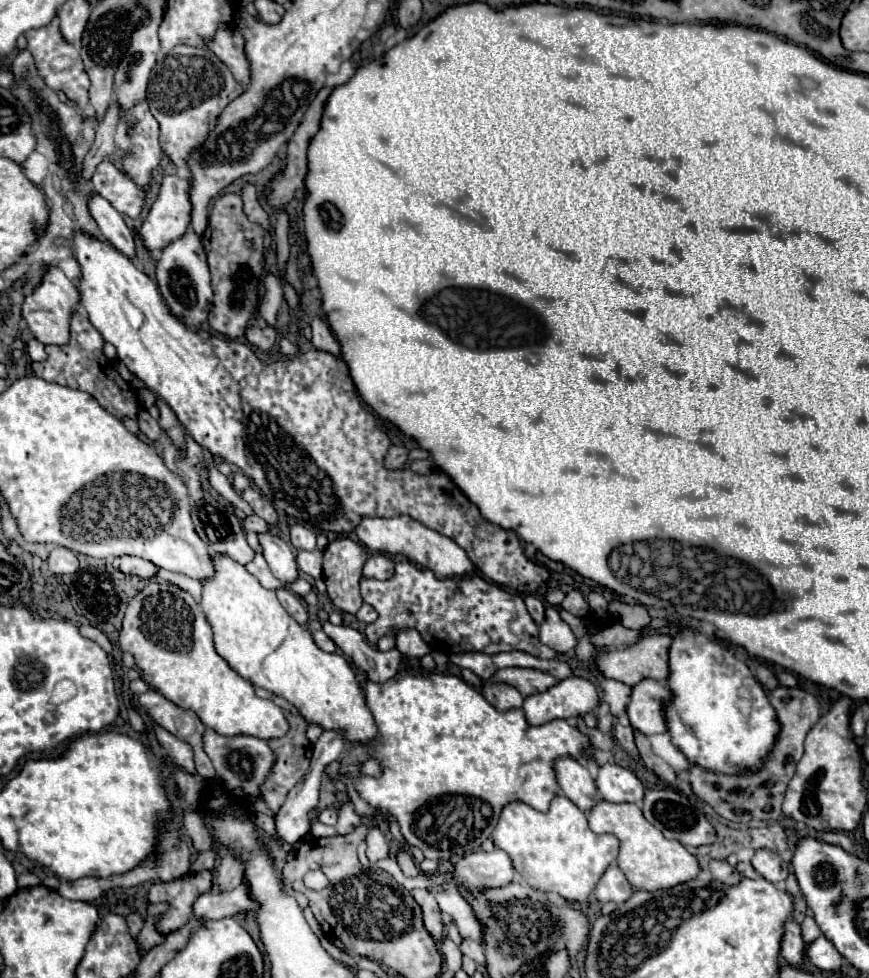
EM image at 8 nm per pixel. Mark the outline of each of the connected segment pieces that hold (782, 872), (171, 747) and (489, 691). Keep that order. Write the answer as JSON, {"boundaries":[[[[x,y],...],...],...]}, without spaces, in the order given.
{"boundaries":[[[[758,849],[752,857],[752,865],[770,883],[782,883],[788,877],[786,863],[768,849]]],[[[154,723],[154,735],[158,739],[158,743],[164,747],[166,755],[178,763],[180,767],[184,767],[186,771],[194,771],[194,761],[192,761],[192,747],[186,741],[176,739],[172,733],[168,733],[164,727],[160,727],[158,723]]],[[[484,683],[484,697],[488,699],[488,703],[492,703],[492,707],[496,707],[498,711],[510,711],[510,709],[520,709],[524,703],[524,697],[508,685],[492,685],[492,683]]]]}

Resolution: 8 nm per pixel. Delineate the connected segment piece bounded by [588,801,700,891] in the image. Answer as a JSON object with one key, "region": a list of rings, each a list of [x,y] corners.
{"region":[[[598,801],[594,809],[588,815],[590,829],[594,833],[612,833],[620,839],[620,855],[618,855],[618,867],[628,877],[630,885],[634,889],[644,891],[658,891],[668,889],[680,883],[686,883],[688,879],[694,879],[700,873],[700,865],[694,853],[690,853],[682,843],[666,839],[652,823],[648,823],[634,803],[608,803]]]}

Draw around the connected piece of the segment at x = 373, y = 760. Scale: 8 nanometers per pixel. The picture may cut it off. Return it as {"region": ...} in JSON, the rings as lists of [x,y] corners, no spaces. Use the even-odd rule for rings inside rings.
{"region":[[[368,757],[368,759],[360,765],[360,773],[362,773],[362,775],[370,775],[370,777],[380,777],[380,775],[382,775],[382,765],[380,765],[378,757]]]}

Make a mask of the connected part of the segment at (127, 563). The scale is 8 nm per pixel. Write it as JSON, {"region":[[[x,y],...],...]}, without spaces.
{"region":[[[130,555],[116,557],[112,565],[116,569],[120,569],[122,573],[134,575],[134,577],[140,577],[140,579],[154,579],[156,573],[158,573],[158,567],[154,563],[150,563],[146,559],[140,559],[140,557],[130,557]]]}

